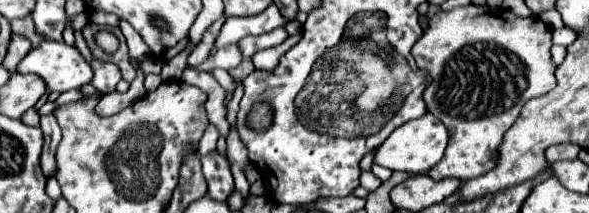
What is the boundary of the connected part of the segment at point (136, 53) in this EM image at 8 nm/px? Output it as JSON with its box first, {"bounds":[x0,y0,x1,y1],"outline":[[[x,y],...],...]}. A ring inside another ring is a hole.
{"bounds":[121,21,149,61],"outline":[[[121,21],[121,31],[127,39],[127,49],[129,49],[129,61],[143,61],[149,55],[149,47],[141,39],[141,35],[127,23]]]}

